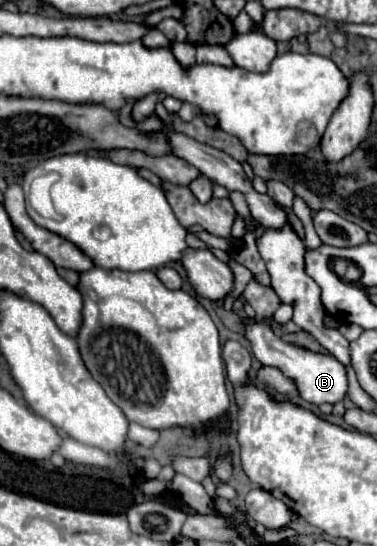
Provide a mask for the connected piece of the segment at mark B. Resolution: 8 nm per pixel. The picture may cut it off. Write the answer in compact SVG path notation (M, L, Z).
M245 317L243 325L245 325L245 339L251 343L251 351L253 351L255 359L263 367L275 367L287 379L293 379L301 399L315 403L315 405L319 405L319 403L333 405L345 397L345 391L347 391L345 367L333 355L321 355L321 353L313 353L309 349L303 349L299 345L291 345L291 343L283 341L281 337L277 337L269 325L259 323L251 317Z

